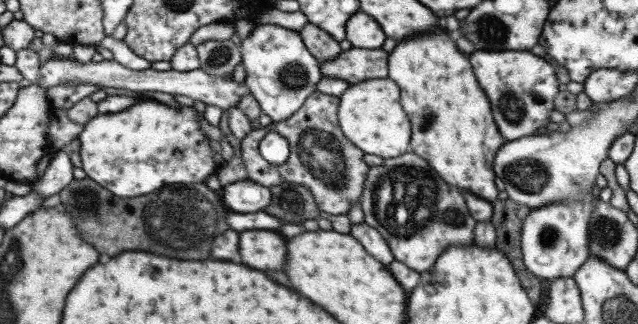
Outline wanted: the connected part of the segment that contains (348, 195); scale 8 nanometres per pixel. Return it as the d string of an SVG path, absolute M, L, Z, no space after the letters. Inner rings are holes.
M313 91L289 118L275 123L275 132L288 143L288 157L283 164L267 163L257 154L257 142L265 137L265 127L252 129L239 143L246 178L264 187L280 182L294 182L309 190L319 211L346 214L351 204L360 200L369 166L363 162L364 152L342 134L336 119L337 108L338 97Z

